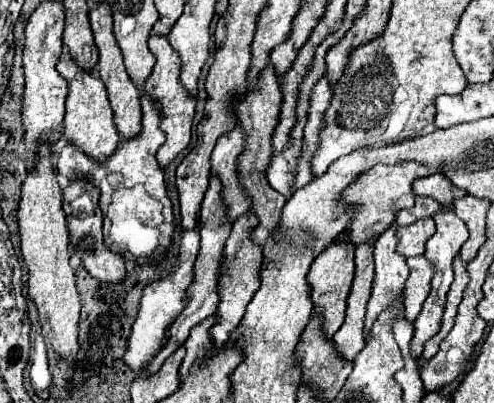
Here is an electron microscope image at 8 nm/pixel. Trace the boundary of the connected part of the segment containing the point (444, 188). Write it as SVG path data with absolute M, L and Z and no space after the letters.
M432 173L432 175L428 175L428 177L416 179L416 181L414 181L414 193L416 193L416 195L434 197L438 203L444 203L444 205L448 205L448 207L452 207L452 199L454 199L454 197L466 195L466 191L454 187L442 173Z

